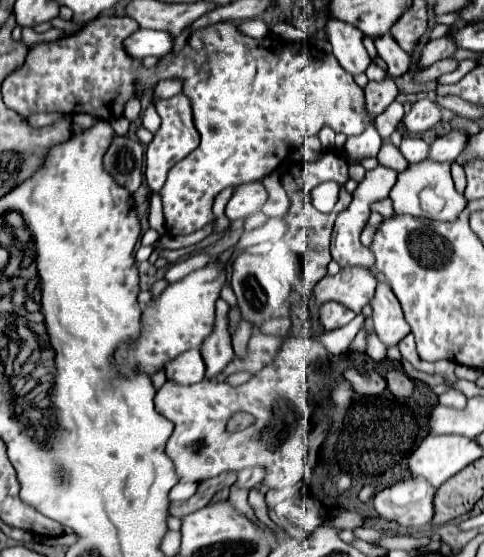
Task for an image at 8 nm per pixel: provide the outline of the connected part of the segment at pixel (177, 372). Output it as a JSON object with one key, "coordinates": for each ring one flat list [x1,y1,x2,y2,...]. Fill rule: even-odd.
{"coordinates":[[189,350,183,352,181,356,169,360,165,364,165,374,169,380,177,382,177,384,195,384,201,382,205,378,205,364,203,358,199,354,199,350]]}

